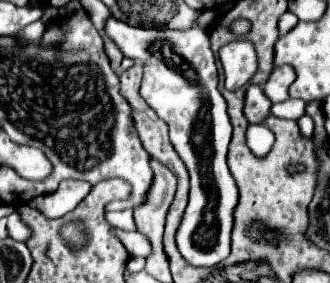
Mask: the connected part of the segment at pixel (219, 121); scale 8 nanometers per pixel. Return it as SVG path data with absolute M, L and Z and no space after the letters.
M115 17L105 21L105 35L125 57L141 61L145 67L141 97L169 125L169 137L191 175L189 203L175 235L183 259L195 267L211 267L229 255L233 209L237 205L237 185L227 169L227 145L231 123L227 103L217 91L217 67L209 47L207 29L141 29Z

